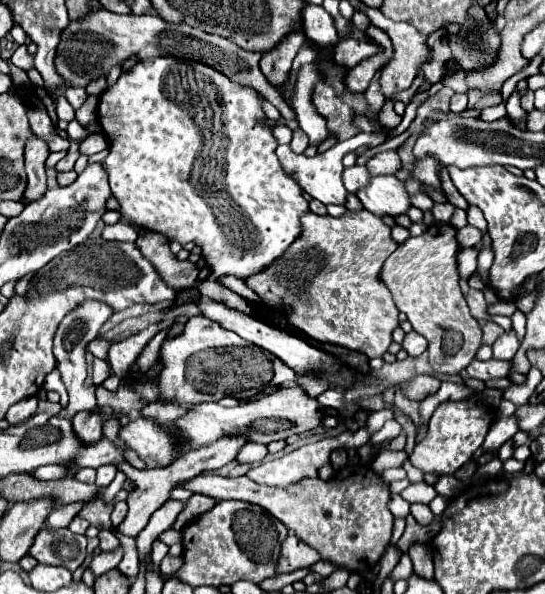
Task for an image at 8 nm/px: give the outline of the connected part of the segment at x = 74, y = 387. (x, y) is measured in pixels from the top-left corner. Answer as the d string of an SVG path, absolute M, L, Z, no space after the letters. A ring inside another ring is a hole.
M84 302L82 306L78 306L72 314L68 314L58 332L56 332L56 340L54 340L54 356L56 356L56 368L62 372L62 380L68 388L70 394L70 402L66 408L62 408L58 412L60 418L72 418L74 414L82 412L82 410L94 410L96 408L96 396L94 390L84 390L84 378L86 378L86 360L84 360L84 348L90 340L94 340L98 336L100 326L112 316L112 310L108 304L102 302Z

